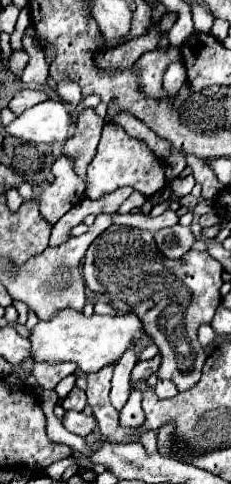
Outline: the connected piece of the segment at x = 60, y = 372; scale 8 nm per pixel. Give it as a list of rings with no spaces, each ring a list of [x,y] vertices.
[[[35,363],[35,369],[33,369],[33,375],[39,383],[41,389],[55,389],[57,383],[71,375],[75,371],[75,363],[55,363],[55,365],[49,365],[49,363]]]

